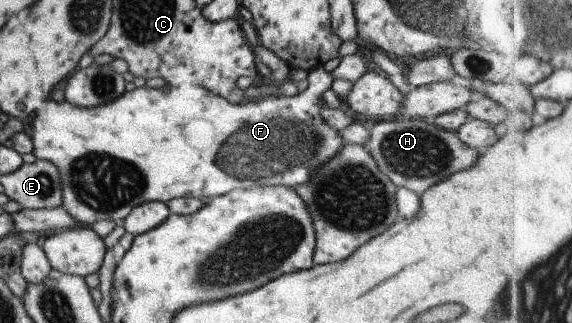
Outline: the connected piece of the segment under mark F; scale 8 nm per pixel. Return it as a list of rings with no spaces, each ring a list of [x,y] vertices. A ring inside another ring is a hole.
[[[322,67],[312,68],[308,71],[306,77],[308,87],[304,92],[295,93],[292,97],[269,97],[259,100],[259,102],[241,102],[231,104],[223,100],[220,96],[214,95],[204,88],[197,88],[193,84],[181,84],[177,88],[165,86],[161,89],[152,89],[149,87],[134,87],[131,91],[123,91],[121,96],[114,98],[111,102],[97,106],[80,107],[73,106],[69,102],[53,102],[53,100],[43,100],[39,108],[33,112],[30,120],[25,122],[25,133],[32,142],[33,156],[36,159],[47,161],[53,164],[58,172],[60,181],[60,191],[62,199],[60,207],[69,215],[78,225],[93,224],[101,219],[111,219],[114,224],[121,224],[122,220],[129,214],[129,211],[138,204],[147,201],[161,201],[166,203],[168,200],[179,197],[212,198],[214,196],[225,194],[231,189],[250,189],[253,187],[264,187],[265,185],[284,185],[293,188],[299,183],[304,183],[309,175],[320,167],[324,160],[332,157],[343,143],[334,128],[327,126],[325,120],[318,113],[321,110],[321,93],[330,88],[333,82],[330,72],[326,72]]]

